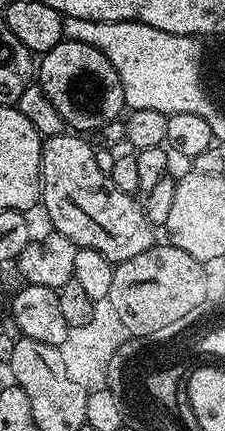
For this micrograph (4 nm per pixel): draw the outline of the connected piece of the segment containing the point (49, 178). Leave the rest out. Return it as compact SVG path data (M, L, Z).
M63 134L42 141L40 204L46 207L49 227L79 248L96 250L111 262L136 258L155 244L155 225L147 218L145 207L139 201L137 204L131 193L116 187L108 173L100 169L96 151L86 140L78 134Z

